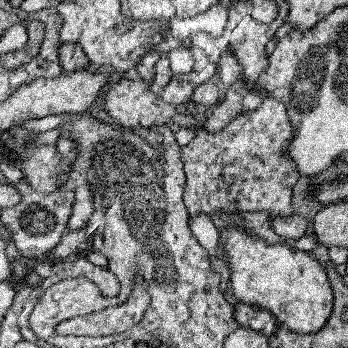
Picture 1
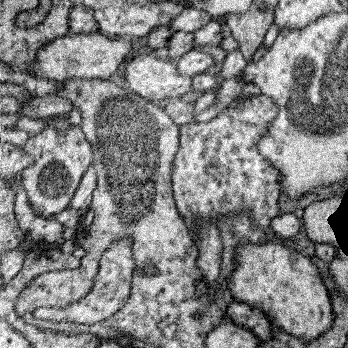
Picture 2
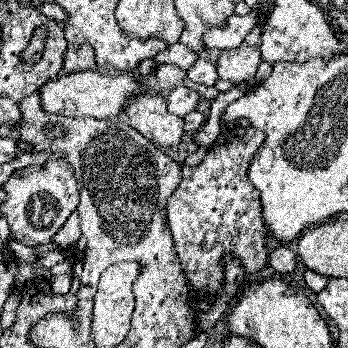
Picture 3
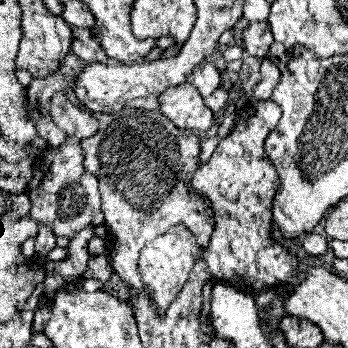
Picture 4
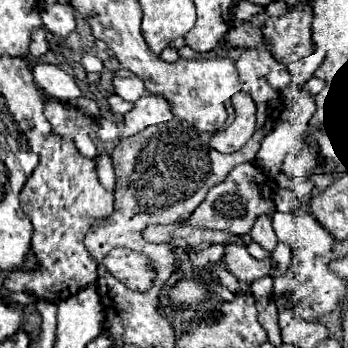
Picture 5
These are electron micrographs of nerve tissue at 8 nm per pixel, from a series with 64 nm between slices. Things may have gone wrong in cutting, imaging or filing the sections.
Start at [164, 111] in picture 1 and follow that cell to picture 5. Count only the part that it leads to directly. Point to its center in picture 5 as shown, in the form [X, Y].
[153, 114]

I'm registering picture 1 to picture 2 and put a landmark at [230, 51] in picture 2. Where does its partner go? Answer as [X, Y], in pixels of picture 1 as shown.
[225, 59]

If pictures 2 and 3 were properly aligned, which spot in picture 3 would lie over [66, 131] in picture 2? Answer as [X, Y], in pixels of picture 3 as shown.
[55, 167]

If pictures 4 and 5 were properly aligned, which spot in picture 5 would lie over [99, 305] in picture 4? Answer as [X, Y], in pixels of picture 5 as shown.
[212, 310]

